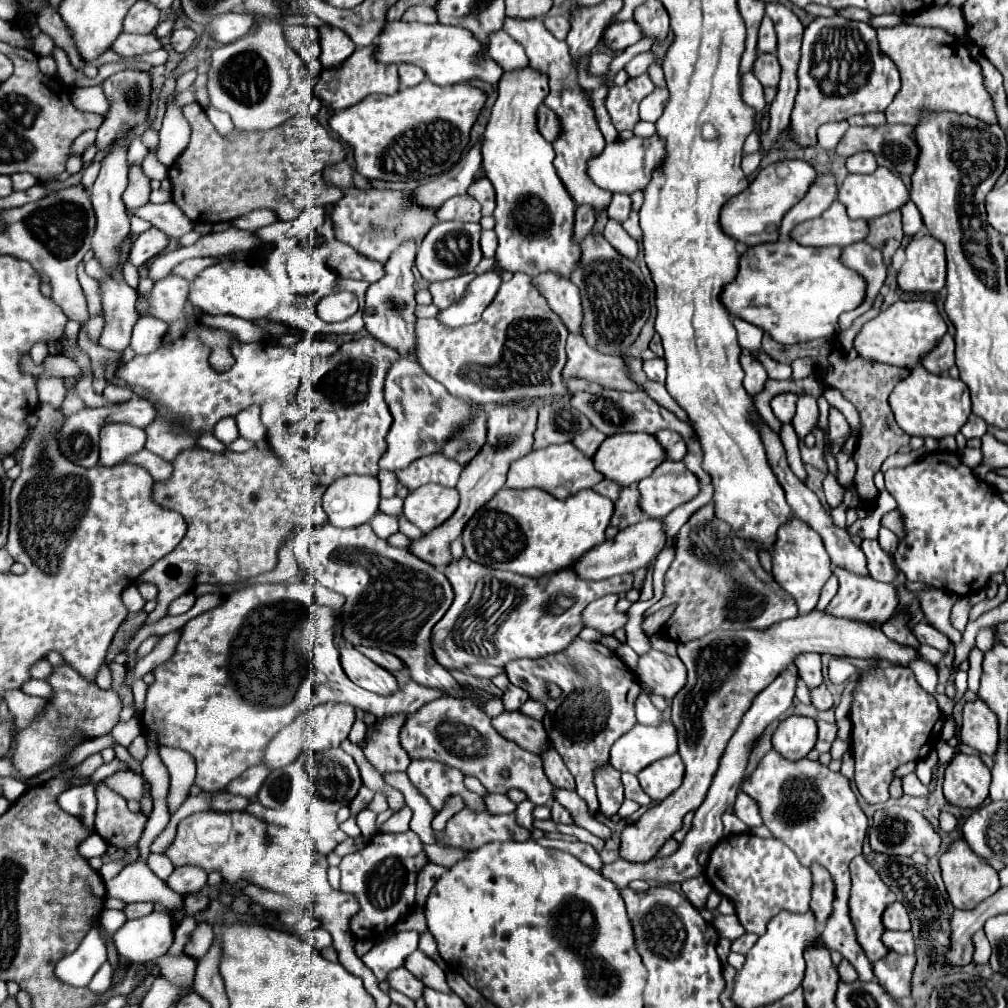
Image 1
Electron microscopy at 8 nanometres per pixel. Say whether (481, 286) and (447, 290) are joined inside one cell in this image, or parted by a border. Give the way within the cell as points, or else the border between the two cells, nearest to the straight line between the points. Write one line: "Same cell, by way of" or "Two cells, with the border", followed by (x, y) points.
Two cells, with the border (439, 310), (447, 309), (450, 305), (456, 304), (456, 301), (463, 297), (466, 289), (477, 276)

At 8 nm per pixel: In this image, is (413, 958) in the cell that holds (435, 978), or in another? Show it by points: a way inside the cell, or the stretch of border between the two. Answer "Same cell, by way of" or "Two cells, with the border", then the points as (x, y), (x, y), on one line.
Same cell, by way of (424, 971)

